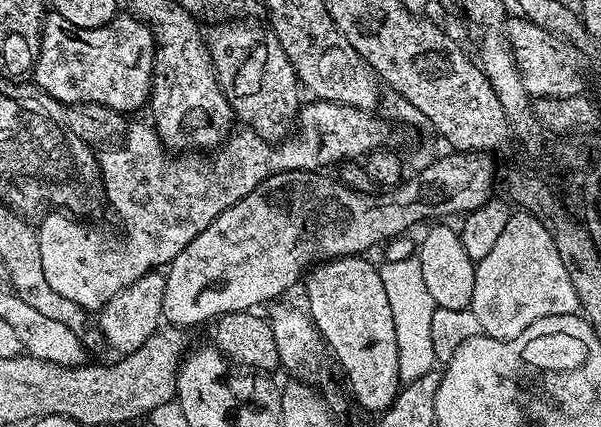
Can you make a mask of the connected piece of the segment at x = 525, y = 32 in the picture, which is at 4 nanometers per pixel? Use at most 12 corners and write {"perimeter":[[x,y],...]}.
{"perimeter":[[522,17],[505,34],[529,96],[584,94],[567,40]]}

